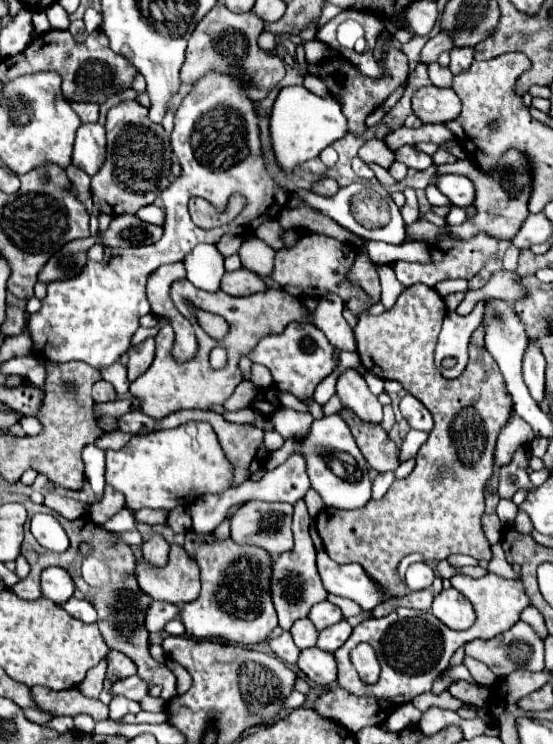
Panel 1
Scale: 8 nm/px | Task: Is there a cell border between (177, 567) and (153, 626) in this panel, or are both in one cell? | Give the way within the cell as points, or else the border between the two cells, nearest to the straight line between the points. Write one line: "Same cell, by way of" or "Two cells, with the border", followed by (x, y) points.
Two cells, with the border (153, 601), (169, 602), (170, 604), (175, 604), (176, 606), (181, 607)

